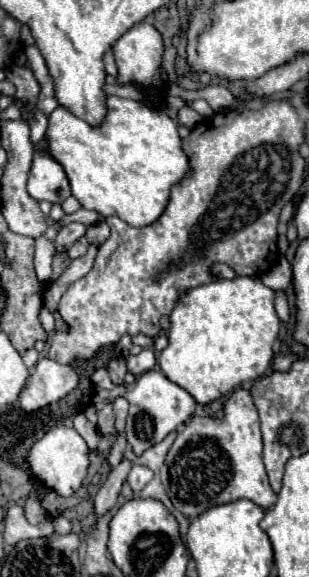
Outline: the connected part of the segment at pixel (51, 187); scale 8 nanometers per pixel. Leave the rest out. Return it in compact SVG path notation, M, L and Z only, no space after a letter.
M38 142L34 148L34 162L26 188L34 200L48 200L52 204L64 202L72 196L62 166L46 154L44 142Z

